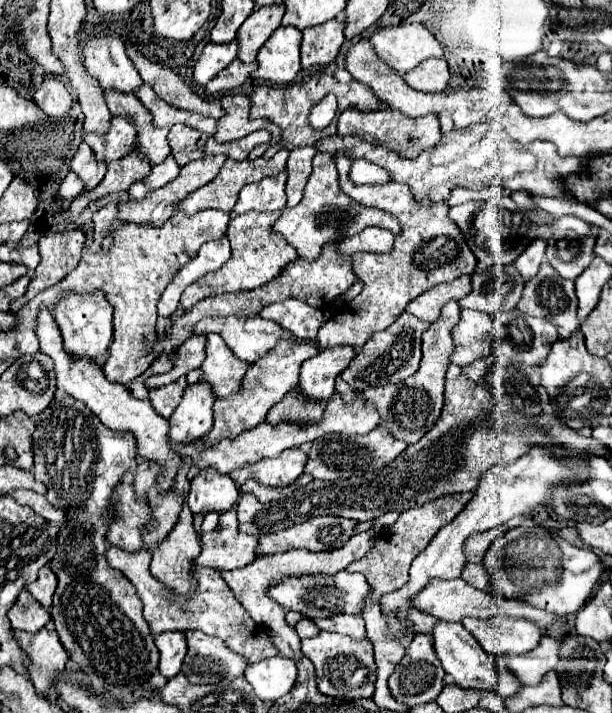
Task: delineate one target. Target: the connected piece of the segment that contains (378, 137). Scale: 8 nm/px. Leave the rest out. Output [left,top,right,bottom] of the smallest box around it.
[338,109,440,159]

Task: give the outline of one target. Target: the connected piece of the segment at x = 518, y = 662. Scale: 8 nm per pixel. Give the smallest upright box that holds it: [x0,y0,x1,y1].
[498,637,560,685]

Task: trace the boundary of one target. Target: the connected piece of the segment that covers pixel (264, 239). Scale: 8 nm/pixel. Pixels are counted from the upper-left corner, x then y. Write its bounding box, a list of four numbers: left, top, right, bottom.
[180,211,298,311]

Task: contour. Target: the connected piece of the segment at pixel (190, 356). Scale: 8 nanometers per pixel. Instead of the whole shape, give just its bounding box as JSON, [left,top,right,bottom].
[146,335,206,389]

